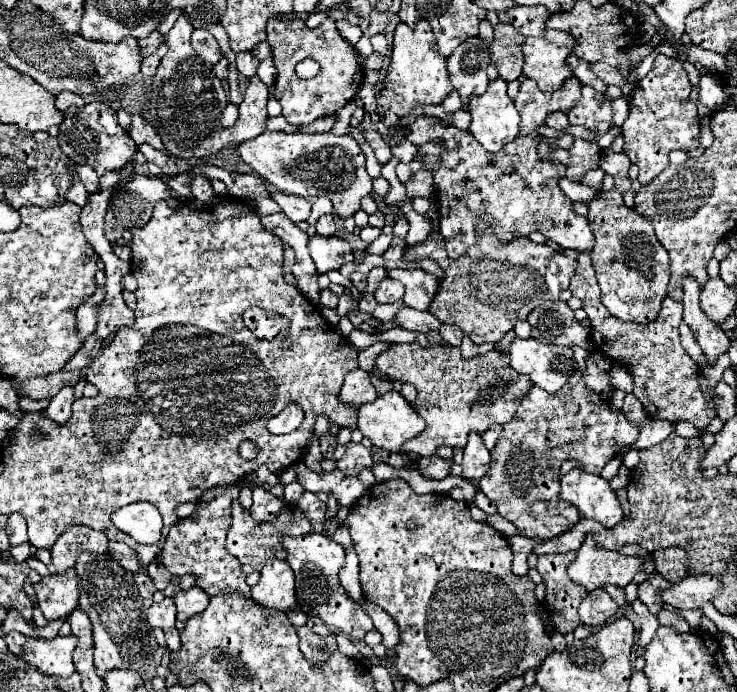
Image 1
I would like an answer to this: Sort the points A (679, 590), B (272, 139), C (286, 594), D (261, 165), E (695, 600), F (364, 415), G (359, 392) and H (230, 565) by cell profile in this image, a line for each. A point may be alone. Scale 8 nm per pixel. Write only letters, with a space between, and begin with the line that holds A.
A E
B D
C
F
G
H

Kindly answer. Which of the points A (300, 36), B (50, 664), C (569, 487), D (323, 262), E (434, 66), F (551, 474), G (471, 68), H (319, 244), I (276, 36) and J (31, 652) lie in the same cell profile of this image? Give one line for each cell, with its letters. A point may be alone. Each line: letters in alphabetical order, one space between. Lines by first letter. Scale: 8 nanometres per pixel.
A I
B J
C
D H
E
F
G

